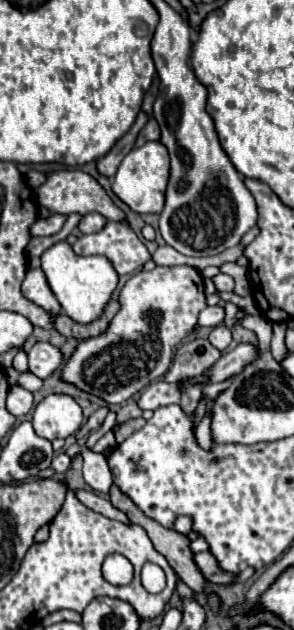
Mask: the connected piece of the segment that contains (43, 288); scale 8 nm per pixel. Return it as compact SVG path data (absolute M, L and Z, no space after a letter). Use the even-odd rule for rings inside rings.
M40 267L28 269L26 279L22 283L22 295L26 299L30 299L32 303L44 307L46 311L54 313L54 315L60 313L60 303L56 301L54 293L52 293L52 289L50 289L50 285L46 281L46 275L44 275L44 271Z

